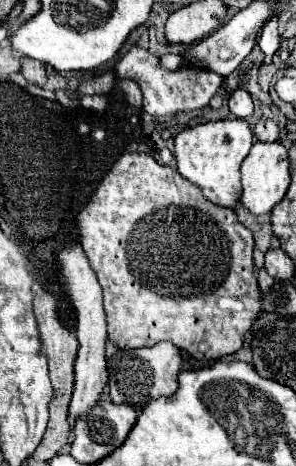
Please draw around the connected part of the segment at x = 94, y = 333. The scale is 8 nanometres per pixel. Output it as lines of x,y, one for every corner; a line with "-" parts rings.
81,245
65,247
65,251
59,253
61,263
61,283
67,289
67,295
71,297
75,309
77,309
77,339
79,339
79,353
75,361
75,389
73,399
69,403
69,421
75,425
85,413
89,413
101,399
101,393
107,385
107,363
105,363
105,341
107,341
107,323
105,323
105,311
101,303
101,285
95,277
95,271
89,267
89,261
85,259
85,253

